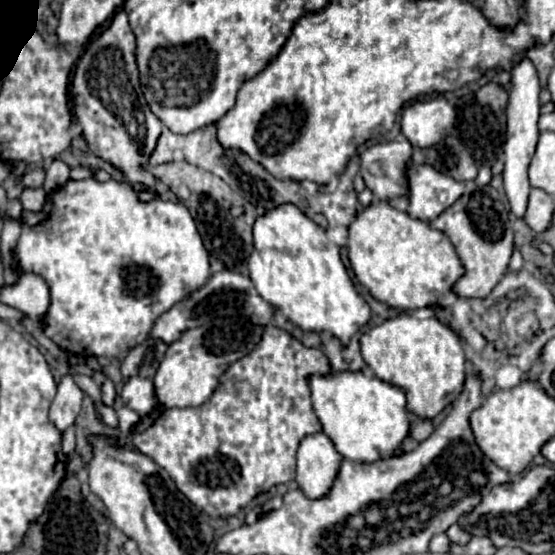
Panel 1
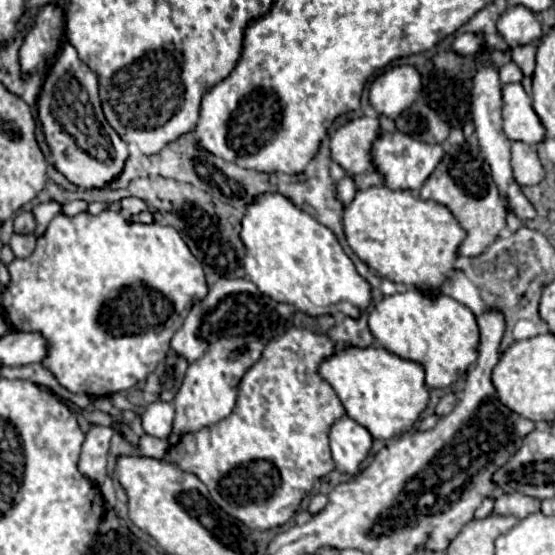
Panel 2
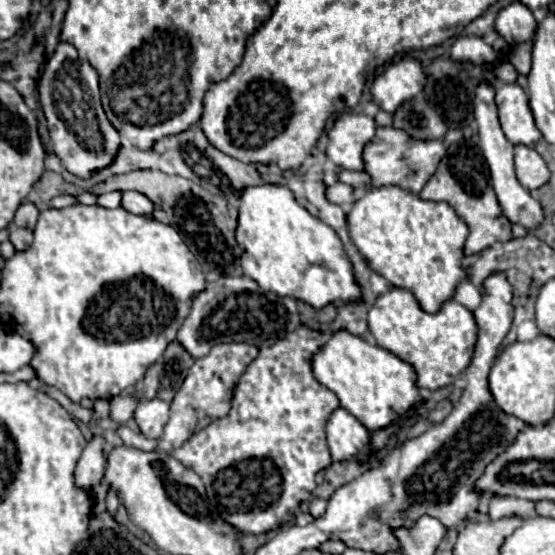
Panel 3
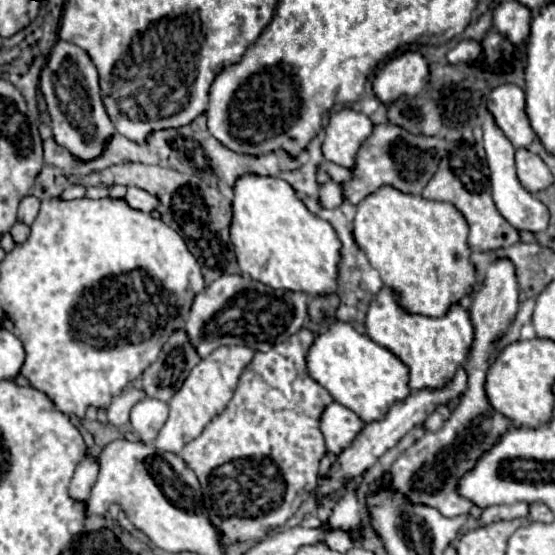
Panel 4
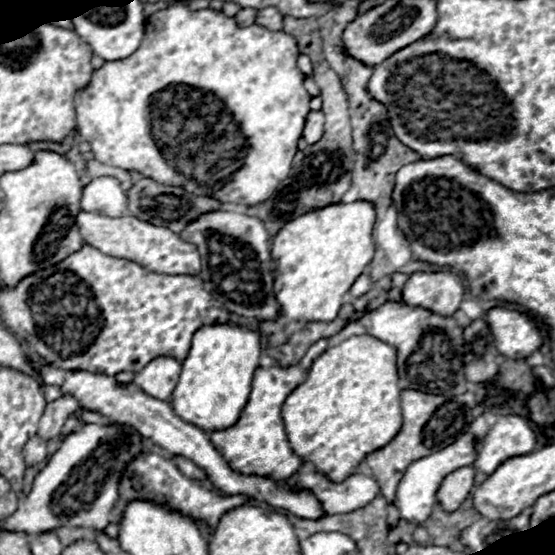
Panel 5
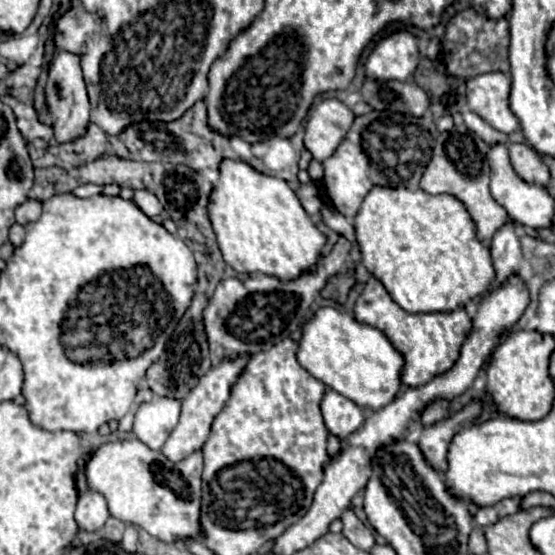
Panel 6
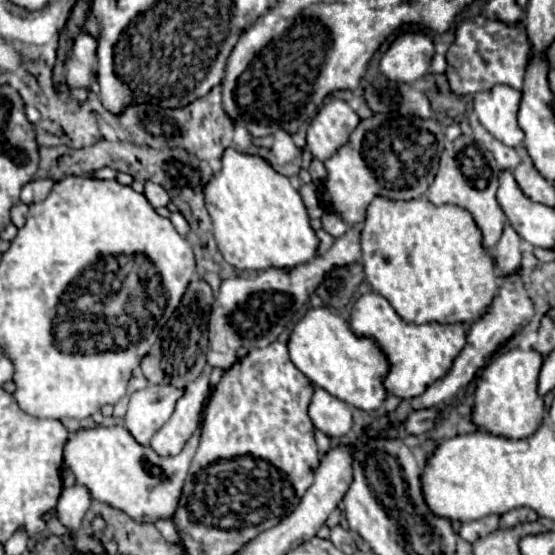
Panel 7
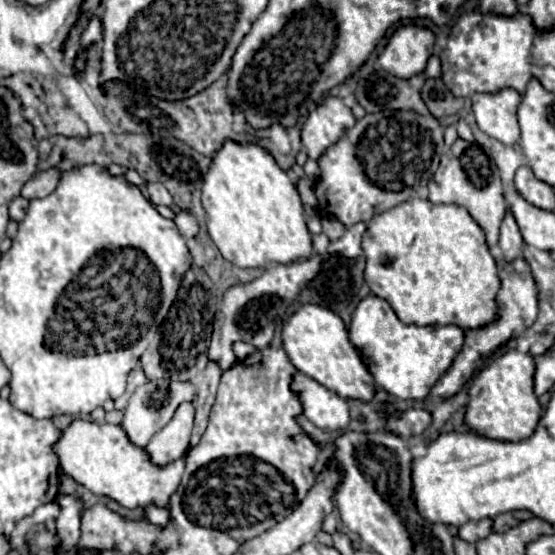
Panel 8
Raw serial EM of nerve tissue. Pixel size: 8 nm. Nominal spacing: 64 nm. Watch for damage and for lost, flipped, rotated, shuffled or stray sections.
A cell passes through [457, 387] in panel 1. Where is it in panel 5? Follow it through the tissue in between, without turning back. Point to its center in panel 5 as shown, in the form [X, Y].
[257, 444]

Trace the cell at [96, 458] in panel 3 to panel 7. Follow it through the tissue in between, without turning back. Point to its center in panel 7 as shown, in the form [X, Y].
[75, 502]

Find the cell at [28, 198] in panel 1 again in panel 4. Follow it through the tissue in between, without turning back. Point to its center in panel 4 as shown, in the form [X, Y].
[20, 232]

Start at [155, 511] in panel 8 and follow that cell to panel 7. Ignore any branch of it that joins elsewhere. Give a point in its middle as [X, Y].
[167, 528]

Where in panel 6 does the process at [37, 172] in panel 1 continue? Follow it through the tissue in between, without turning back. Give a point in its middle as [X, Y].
[30, 211]

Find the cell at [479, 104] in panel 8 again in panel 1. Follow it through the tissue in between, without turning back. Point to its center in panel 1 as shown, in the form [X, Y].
[547, 171]

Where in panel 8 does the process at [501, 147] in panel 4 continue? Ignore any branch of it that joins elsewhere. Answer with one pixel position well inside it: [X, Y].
[541, 229]

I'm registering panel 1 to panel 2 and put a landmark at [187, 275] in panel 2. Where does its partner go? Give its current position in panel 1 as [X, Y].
[189, 257]

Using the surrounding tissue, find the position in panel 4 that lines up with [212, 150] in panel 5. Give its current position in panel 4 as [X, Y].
[136, 299]

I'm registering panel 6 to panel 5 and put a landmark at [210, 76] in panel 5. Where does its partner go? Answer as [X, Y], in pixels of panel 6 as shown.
[65, 291]

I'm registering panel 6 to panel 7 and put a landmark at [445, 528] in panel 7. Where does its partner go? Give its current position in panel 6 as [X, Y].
[460, 518]

